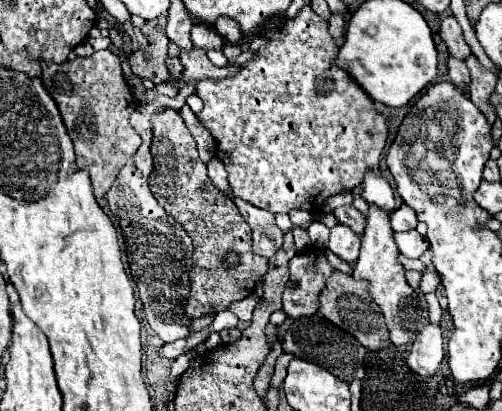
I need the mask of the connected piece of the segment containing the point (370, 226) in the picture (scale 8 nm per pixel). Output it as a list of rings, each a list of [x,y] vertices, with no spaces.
[[[369,205],[367,225],[365,225],[365,231],[361,237],[361,253],[355,263],[353,277],[371,281],[371,295],[375,297],[375,303],[381,307],[381,311],[385,315],[385,321],[387,321],[389,333],[391,333],[391,341],[395,345],[405,345],[429,323],[429,319],[423,317],[423,313],[427,313],[427,309],[425,309],[425,301],[423,301],[421,293],[417,293],[405,279],[405,267],[399,263],[401,251],[399,251],[393,235],[395,235],[395,231],[391,229],[391,213],[377,205]]]

